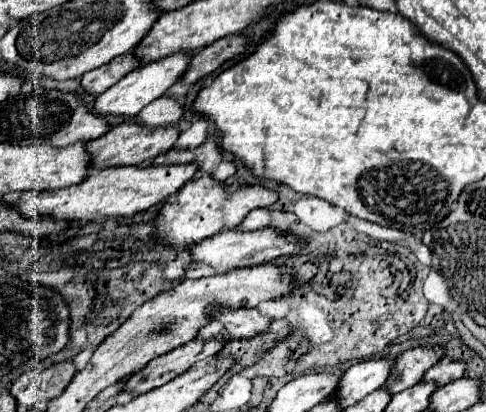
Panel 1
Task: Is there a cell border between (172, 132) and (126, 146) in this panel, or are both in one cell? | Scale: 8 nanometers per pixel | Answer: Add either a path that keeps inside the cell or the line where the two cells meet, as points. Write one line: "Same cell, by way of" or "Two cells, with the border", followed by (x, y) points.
Same cell, by way of (127, 145)

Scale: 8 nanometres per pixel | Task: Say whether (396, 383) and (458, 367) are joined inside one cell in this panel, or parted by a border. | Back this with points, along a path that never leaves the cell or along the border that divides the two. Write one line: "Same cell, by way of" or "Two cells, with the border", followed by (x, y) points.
Two cells, with the border (421, 383), (421, 379), (424, 377), (424, 374), (430, 368), (432, 368), (432, 366), (435, 366), (439, 361), (444, 359)

